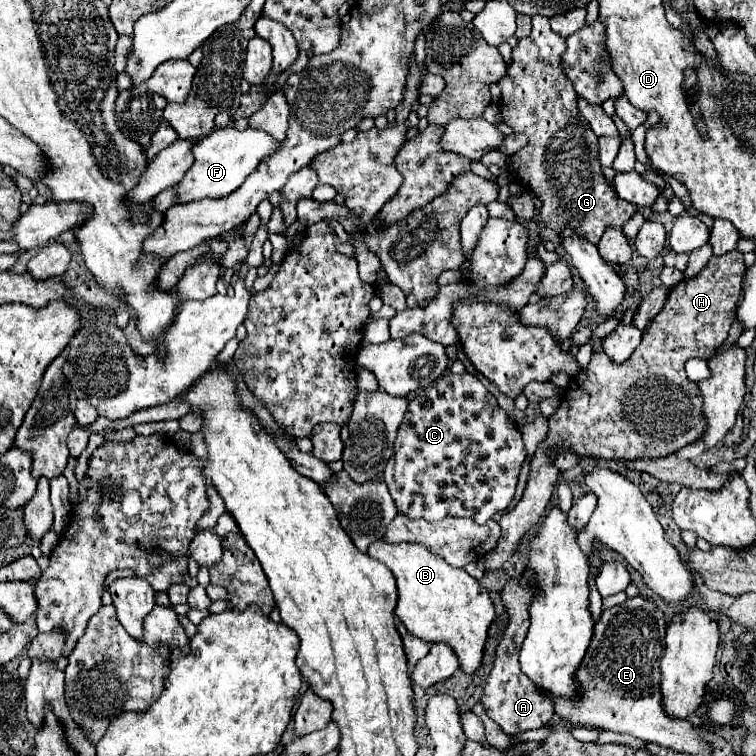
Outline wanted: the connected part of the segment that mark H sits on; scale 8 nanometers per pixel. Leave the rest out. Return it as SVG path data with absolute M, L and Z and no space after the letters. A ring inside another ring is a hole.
M738 249L722 257L714 255L706 269L694 279L684 279L670 291L662 311L644 329L642 343L628 361L616 365L602 349L594 351L590 365L572 377L562 393L560 407L548 417L548 437L532 457L532 469L522 499L500 519L502 537L496 549L484 557L486 571L500 569L512 559L524 535L538 525L548 507L560 471L552 465L546 449L566 445L578 455L634 461L672 455L698 439L706 427L700 415L702 397L696 383L688 379L684 363L692 357L710 359L726 341L728 329L736 321L744 271L744 253Z

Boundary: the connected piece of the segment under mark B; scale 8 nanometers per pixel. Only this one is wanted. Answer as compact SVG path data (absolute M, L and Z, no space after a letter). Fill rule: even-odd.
M378 539L368 547L368 555L382 561L394 573L398 587L396 617L406 629L430 643L450 645L458 655L460 667L466 673L474 673L482 663L486 631L494 621L494 605L488 597L488 589L482 589L464 569L448 565L424 545L394 545Z

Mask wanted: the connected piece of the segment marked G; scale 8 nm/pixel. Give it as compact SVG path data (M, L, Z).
M542 15L532 17L532 33L520 39L518 45L512 49L512 63L508 67L508 75L498 83L502 89L500 113L508 127L528 137L528 145L510 157L508 171L520 187L532 191L538 199L542 199L538 219L548 229L552 229L558 235L562 235L562 229L574 229L576 233L582 233L582 237L586 237L590 243L598 245L606 227L628 223L630 217L638 211L638 207L618 199L614 189L602 175L598 163L598 137L594 137L590 125L586 125L584 117L578 113L578 95L560 67L564 49L564 37L554 33L550 29L550 21Z

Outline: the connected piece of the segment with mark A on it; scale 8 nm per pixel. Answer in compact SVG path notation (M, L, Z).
M510 579L504 589L500 591L502 603L506 607L508 613L508 625L506 631L496 647L496 659L494 659L494 667L488 675L484 693L482 693L482 705L486 709L486 715L500 725L500 729L506 735L518 735L522 731L528 729L540 729L544 725L548 725L548 721L554 717L554 703L550 701L548 695L544 695L534 681L530 681L518 665L518 649L526 637L526 629L530 625L530 617L528 617L528 603L534 597L534 593L538 593L536 585L530 585L528 579Z

